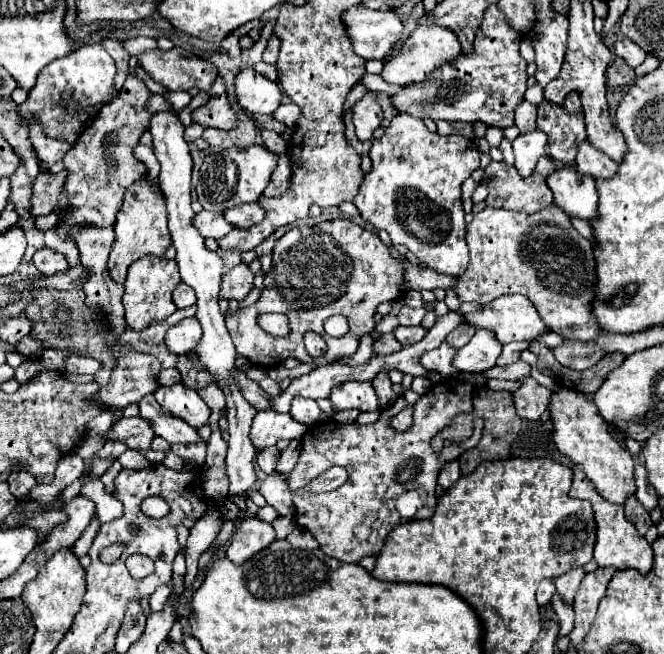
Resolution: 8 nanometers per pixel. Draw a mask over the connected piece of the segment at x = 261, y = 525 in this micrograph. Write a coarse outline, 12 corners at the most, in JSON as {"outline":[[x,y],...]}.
{"outline":[[244,518],[226,556],[248,562],[276,540],[272,524]]}

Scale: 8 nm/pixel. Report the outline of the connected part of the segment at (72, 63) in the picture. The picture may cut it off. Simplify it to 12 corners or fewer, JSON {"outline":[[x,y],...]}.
{"outline":[[100,42],[48,64],[18,110],[74,144],[116,96]]}

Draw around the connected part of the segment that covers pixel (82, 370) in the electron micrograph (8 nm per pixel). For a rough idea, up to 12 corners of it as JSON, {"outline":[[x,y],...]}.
{"outline":[[70,356],[66,372],[96,374],[102,362],[94,358]]}

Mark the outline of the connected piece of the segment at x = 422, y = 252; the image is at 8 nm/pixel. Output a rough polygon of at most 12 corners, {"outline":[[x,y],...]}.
{"outline":[[396,114],[354,204],[454,278],[474,142]]}

